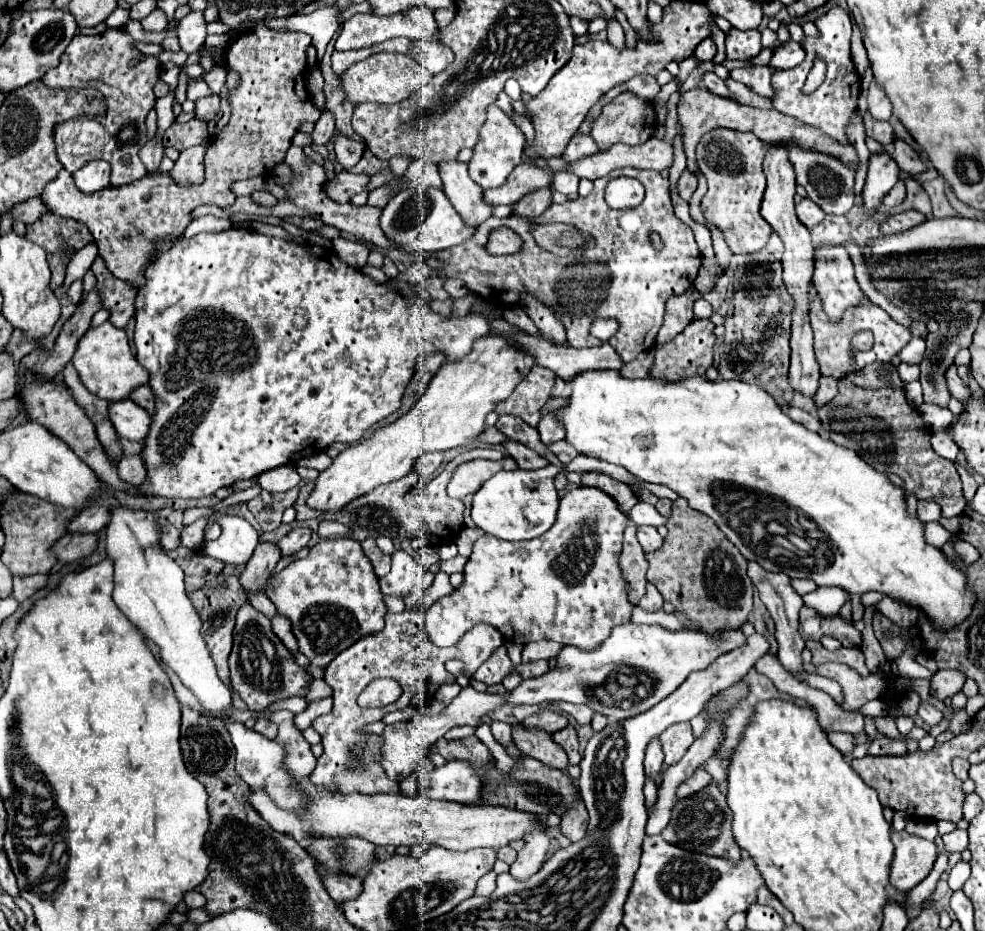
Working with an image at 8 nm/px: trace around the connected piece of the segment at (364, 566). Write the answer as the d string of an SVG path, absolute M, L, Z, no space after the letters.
M326 539L314 545L308 557L296 559L286 565L280 573L276 573L266 587L268 599L276 605L278 613L288 617L292 623L292 633L300 645L300 653L304 653L312 665L326 667L338 653L354 645L354 641L380 633L386 615L386 603L380 593L378 577L366 559L362 547L354 539Z

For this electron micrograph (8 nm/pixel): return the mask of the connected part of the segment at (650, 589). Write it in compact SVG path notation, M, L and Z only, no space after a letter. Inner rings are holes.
M648 583L642 601L638 601L638 607L646 609L646 611L660 611L660 609L662 609L662 603L664 603L664 601L662 601L660 591L658 591L652 583Z

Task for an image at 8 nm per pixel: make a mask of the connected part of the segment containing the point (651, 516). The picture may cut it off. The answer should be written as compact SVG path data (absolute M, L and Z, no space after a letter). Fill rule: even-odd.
M638 501L634 505L634 509L630 511L630 519L636 523L636 525L654 525L654 527L660 527L660 525L666 525L666 517L662 517L654 505L646 503L646 501Z

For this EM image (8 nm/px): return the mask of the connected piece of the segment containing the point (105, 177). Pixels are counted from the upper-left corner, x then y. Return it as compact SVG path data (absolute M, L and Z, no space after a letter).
M102 159L88 161L82 169L74 173L74 181L82 193L96 193L110 183L110 163Z

